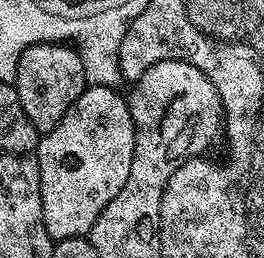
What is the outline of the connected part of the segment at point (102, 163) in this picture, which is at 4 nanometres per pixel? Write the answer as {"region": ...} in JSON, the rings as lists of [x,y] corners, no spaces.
{"region":[[[89,85],[77,97],[77,101],[57,121],[52,131],[46,132],[39,140],[39,180],[41,181],[41,205],[45,229],[53,241],[61,239],[81,239],[90,236],[97,217],[121,193],[125,177],[129,177],[129,165],[133,165],[135,148],[135,126],[131,116],[131,105],[119,96],[114,87]]]}

